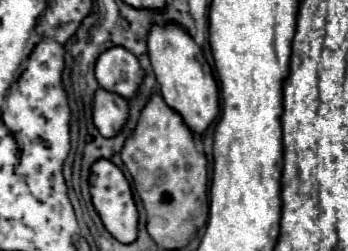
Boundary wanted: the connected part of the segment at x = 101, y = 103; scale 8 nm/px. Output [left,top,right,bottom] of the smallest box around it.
[92,88,128,138]

